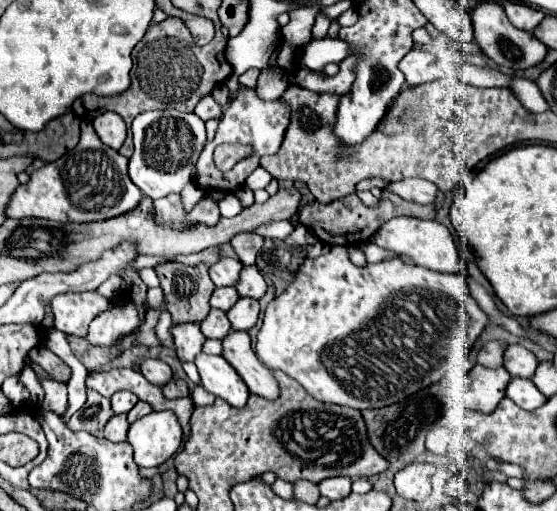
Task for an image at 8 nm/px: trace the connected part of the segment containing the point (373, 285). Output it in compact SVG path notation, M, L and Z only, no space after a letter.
M333 246L327 254L323 254L319 258L313 258L313 260L305 258L305 262L299 266L299 270L295 274L295 280L283 290L283 294L279 294L277 298L273 298L267 304L267 310L263 316L263 326L257 334L257 342L253 344L253 350L255 350L257 360L263 366L267 366L269 370L285 372L295 382L299 382L305 388L305 392L311 394L315 400L365 410L365 408L381 408L381 406L395 404L395 402L407 398L409 394L421 390L421 386L429 386L429 382L437 382L437 378L443 376L441 362L445 360L445 356L449 356L451 350L465 350L465 354L469 354L469 348L473 346L473 342L477 340L477 336L481 334L485 324L487 324L487 314L471 298L469 286L467 286L463 274L433 272L433 270L427 270L427 268L421 268L415 264L405 264L399 256L385 258L385 262L367 264L365 268L359 268L349 260L345 246Z

